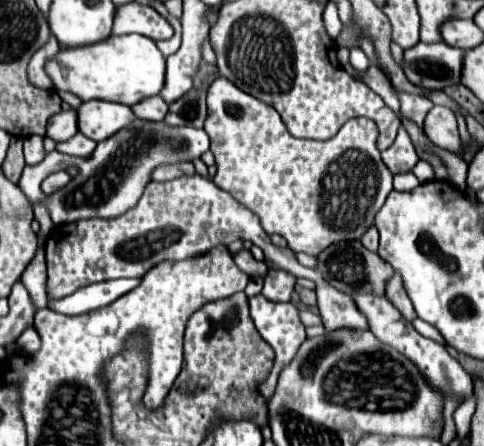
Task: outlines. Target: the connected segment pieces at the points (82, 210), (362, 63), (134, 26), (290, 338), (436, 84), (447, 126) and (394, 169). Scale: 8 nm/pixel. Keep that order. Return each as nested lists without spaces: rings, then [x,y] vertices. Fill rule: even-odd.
[[[136,120],[126,130],[114,134],[114,138],[106,138],[106,142],[100,142],[90,158],[72,158],[58,150],[50,152],[40,164],[26,166],[23,169],[18,186],[26,194],[32,206],[44,204],[50,212],[50,218],[58,220],[58,224],[68,224],[84,218],[114,218],[124,214],[138,202],[144,186],[150,182],[150,172],[158,164],[168,164],[168,162],[176,164],[180,160],[192,160],[204,154],[208,148],[210,148],[210,138],[202,128],[190,128],[190,126],[172,128],[166,126],[164,122]],[[70,164],[78,166],[80,174],[58,192],[50,196],[42,194],[40,188],[42,180],[48,174],[64,170]]]
[[[350,46],[348,50],[350,50],[350,64],[352,64],[354,68],[358,68],[358,70],[366,70],[366,68],[370,66],[366,54],[364,54],[358,46]]]
[[[136,2],[118,6],[118,12],[114,16],[114,28],[112,28],[114,36],[132,34],[132,32],[148,36],[152,40],[168,40],[174,34],[172,26],[156,10]]]
[[[262,294],[252,296],[248,304],[256,330],[276,354],[270,372],[276,372],[278,378],[280,370],[294,358],[298,346],[306,340],[306,330],[298,318],[298,308],[290,302],[270,302]]]
[[[446,42],[422,44],[404,52],[406,78],[424,88],[446,88],[460,84],[464,50],[448,46]]]
[[[434,106],[424,120],[424,132],[436,146],[458,154],[458,148],[460,148],[458,146],[460,144],[458,124],[456,124],[456,116],[450,108]]]
[[[404,128],[398,130],[398,136],[396,136],[394,144],[388,150],[382,152],[382,160],[392,174],[410,172],[412,166],[420,160],[414,146],[412,146],[412,140],[410,140],[410,136]]]

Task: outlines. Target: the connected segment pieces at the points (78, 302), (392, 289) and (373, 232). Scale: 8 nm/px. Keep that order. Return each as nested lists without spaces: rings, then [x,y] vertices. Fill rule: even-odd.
[[[130,278],[130,280],[110,280],[110,282],[100,282],[94,286],[84,286],[82,290],[58,300],[58,304],[48,304],[52,310],[58,310],[66,316],[78,316],[102,306],[112,304],[116,298],[122,294],[128,294],[140,284],[140,278]]]
[[[394,274],[394,276],[390,278],[390,282],[386,282],[386,296],[388,296],[390,302],[404,314],[404,318],[406,318],[408,322],[412,322],[412,318],[416,316],[416,312],[414,312],[414,306],[412,306],[410,298],[408,298],[404,286],[402,286],[402,278],[398,278],[398,274]]]
[[[372,226],[370,230],[366,230],[366,234],[360,238],[362,244],[368,248],[368,250],[378,250],[378,228]]]

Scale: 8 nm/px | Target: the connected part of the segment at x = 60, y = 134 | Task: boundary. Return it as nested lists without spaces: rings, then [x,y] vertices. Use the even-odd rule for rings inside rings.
[[[74,108],[70,110],[62,110],[56,116],[50,118],[48,122],[48,136],[54,138],[56,142],[68,140],[70,136],[74,136],[78,132],[78,114]]]

